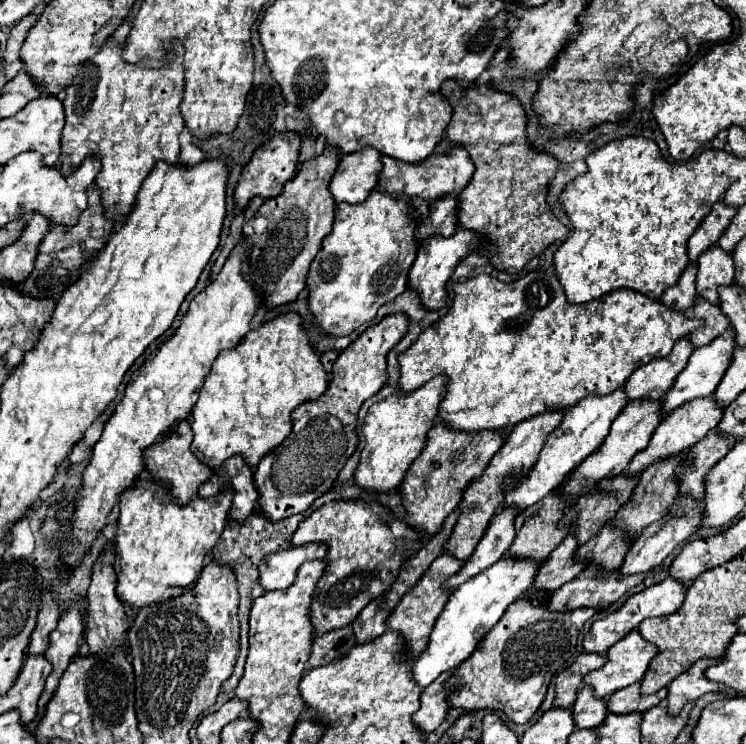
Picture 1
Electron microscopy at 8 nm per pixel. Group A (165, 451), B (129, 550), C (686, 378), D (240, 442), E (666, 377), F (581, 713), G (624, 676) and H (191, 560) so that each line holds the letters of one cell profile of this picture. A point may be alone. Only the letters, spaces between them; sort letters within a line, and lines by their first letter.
A
B H
C
D
E
F
G

